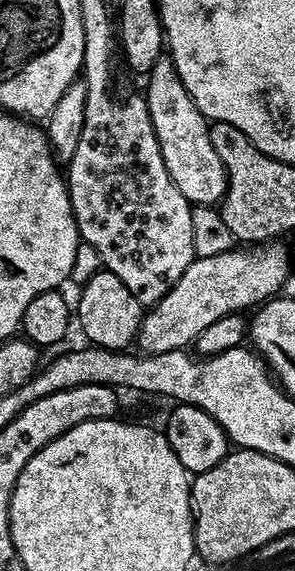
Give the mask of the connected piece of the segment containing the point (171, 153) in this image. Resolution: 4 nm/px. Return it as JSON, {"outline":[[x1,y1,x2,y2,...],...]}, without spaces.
{"outline":[[167,56,158,59,145,83,147,86,143,89,143,95,168,176,191,204,213,206,220,203,226,192,225,167,211,145,209,122,187,94,172,60]]}

